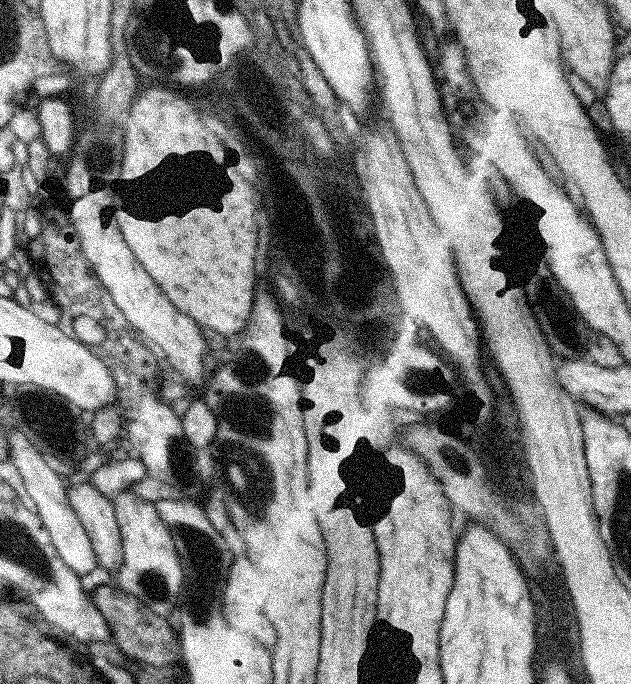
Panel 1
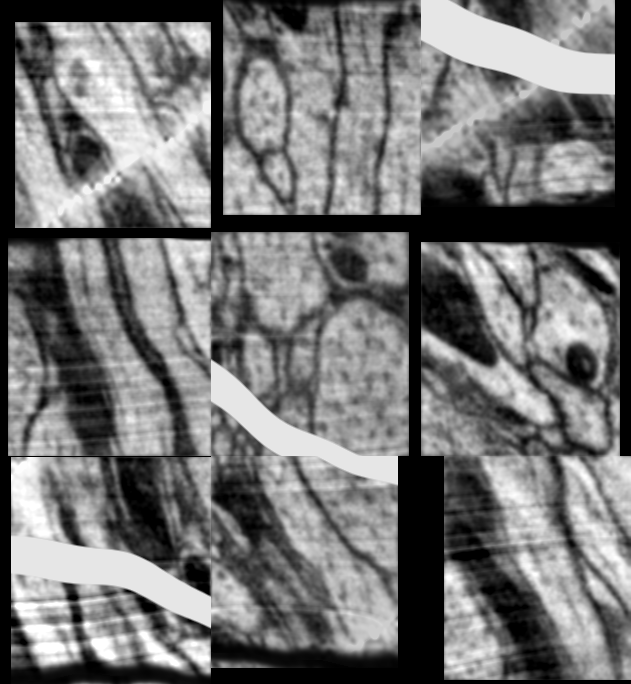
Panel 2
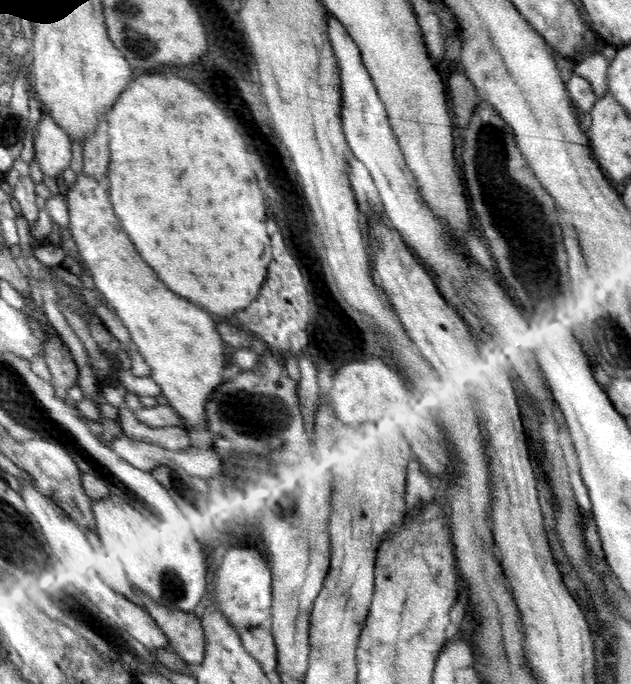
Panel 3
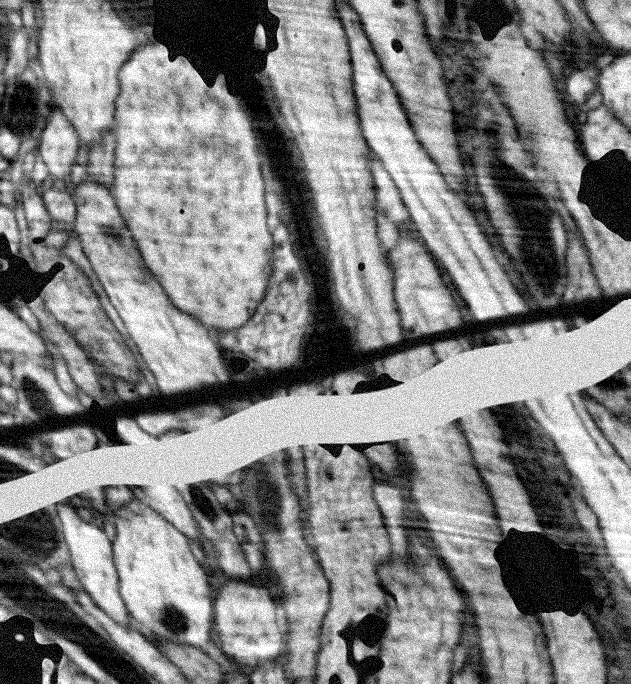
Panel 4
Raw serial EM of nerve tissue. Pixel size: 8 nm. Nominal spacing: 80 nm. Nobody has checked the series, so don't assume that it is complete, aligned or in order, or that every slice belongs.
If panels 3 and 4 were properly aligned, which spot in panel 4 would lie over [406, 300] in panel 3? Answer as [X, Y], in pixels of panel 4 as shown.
[406, 287]

